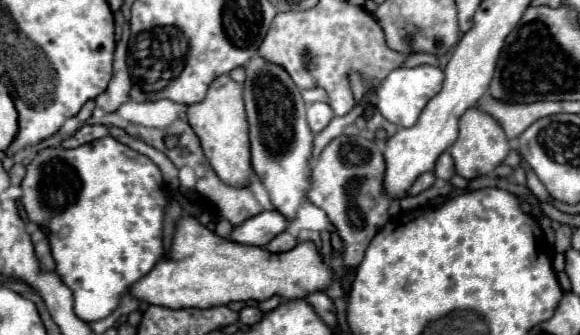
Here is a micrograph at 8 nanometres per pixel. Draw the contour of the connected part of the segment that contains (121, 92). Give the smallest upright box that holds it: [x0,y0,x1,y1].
[96,43,130,111]

